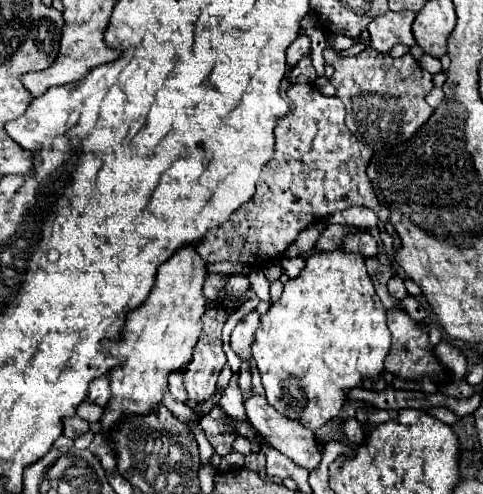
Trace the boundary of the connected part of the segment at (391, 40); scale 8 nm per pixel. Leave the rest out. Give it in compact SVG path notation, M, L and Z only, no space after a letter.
M402 10L402 12L386 12L378 18L374 18L368 24L370 32L370 46L378 52L388 52L394 44L416 44L412 36L412 22L416 14Z

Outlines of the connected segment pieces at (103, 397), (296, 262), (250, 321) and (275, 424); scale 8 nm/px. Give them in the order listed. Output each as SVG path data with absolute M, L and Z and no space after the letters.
M100 376L90 384L88 398L100 406L106 406L106 400L110 400L110 384L106 384L106 376Z
M294 258L294 260L282 260L282 268L290 278L296 278L304 270L304 258Z
M250 312L248 316L244 316L236 328L232 330L232 342L230 342L230 348L240 356L244 358L246 362L250 362L250 344L254 340L254 332L260 324L260 314L258 312Z
M250 388L248 396L246 396L246 400L244 400L244 408L246 408L246 416L248 416L250 424L252 424L258 432L262 432L262 436L264 436L276 450L280 450L280 452L286 454L290 460L294 460L296 464L300 464L300 466L304 466L304 468L308 468L308 470L314 470L314 468L320 464L320 458L322 458L322 456L320 456L318 444L316 444L316 436L314 436L312 430L302 428L302 424L298 424L298 420L290 420L290 418L286 418L284 414L276 412L276 410L266 402L266 398L260 396L260 394L256 394L252 388Z

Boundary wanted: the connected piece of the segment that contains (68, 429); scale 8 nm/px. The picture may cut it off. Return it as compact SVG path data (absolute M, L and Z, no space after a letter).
M78 416L64 418L64 420L62 420L62 432L64 432L64 436L68 436L68 438L72 438L72 440L78 438L80 434L88 432L88 428L90 428L90 424L88 424L86 420L78 418Z

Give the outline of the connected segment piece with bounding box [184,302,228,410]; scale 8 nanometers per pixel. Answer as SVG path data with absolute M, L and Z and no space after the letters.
M210 302L202 320L204 320L204 328L202 328L202 334L194 346L194 356L190 360L190 364L186 366L184 370L184 386L186 386L186 392L188 392L188 398L186 398L186 406L194 410L194 404L202 404L204 400L208 400L214 392L216 392L216 386L218 386L218 374L226 362L226 354L222 350L222 338L220 338L220 332L222 332L222 326L228 318L228 312L222 304L216 304L216 302Z

